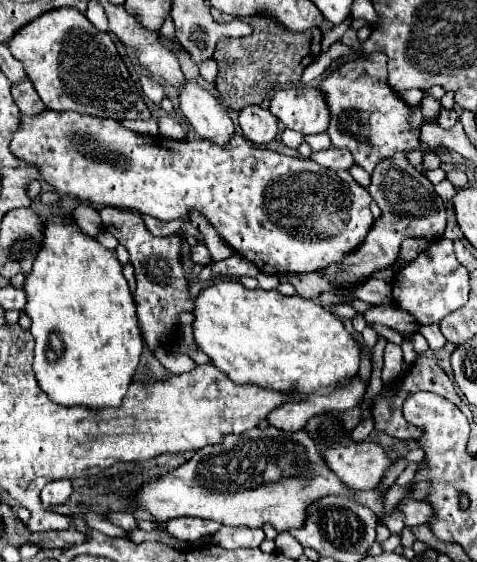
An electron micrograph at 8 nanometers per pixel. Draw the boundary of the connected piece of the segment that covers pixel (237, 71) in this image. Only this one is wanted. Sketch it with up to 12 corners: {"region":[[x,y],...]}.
{"region":[[252,17],[220,41],[218,97],[232,111],[300,81],[322,31]]}

